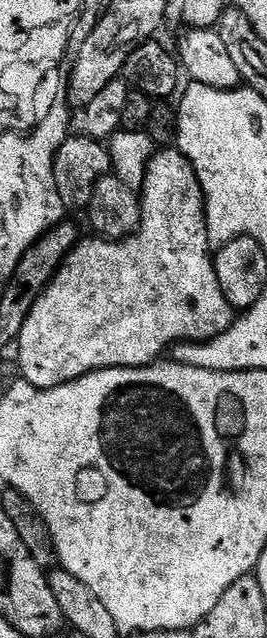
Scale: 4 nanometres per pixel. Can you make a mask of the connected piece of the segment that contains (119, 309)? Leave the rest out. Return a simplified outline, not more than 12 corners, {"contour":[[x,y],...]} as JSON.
{"contour":[[176,147],[141,226],[78,241],[16,339],[54,389],[208,343],[235,310]]}

